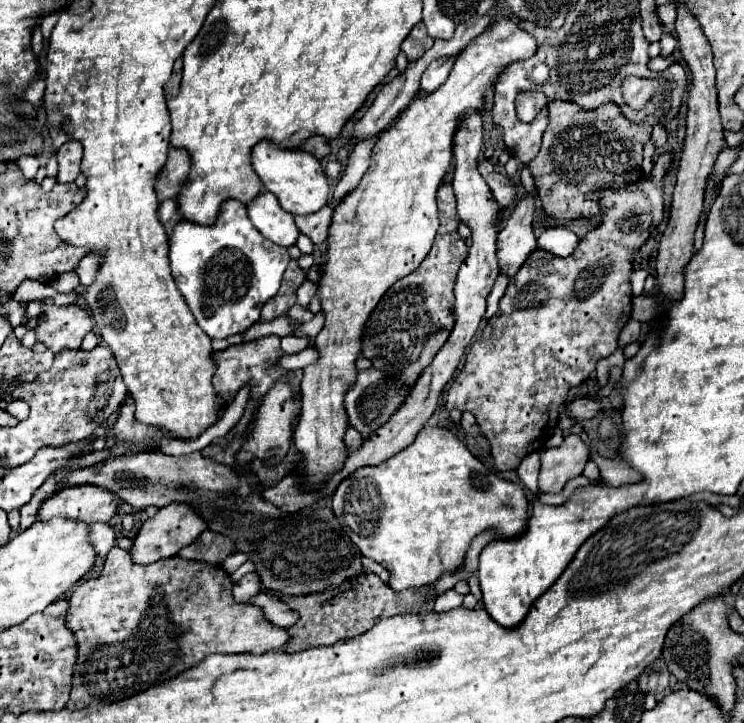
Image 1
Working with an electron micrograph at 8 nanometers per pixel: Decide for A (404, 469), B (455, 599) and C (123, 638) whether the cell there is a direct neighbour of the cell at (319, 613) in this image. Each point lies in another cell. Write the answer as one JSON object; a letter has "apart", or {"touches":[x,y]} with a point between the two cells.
{"A":{"touches":[406,588]},"B":{"touches":[434,602]},"C":{"touches":[287,639]}}

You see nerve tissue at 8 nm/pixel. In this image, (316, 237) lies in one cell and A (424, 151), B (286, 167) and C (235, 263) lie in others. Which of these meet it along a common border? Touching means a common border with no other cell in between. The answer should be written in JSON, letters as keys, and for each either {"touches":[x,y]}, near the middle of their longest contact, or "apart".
{"A":{"touches":[329,226]},"B":{"touches":[311,213]},"C":"apart"}

